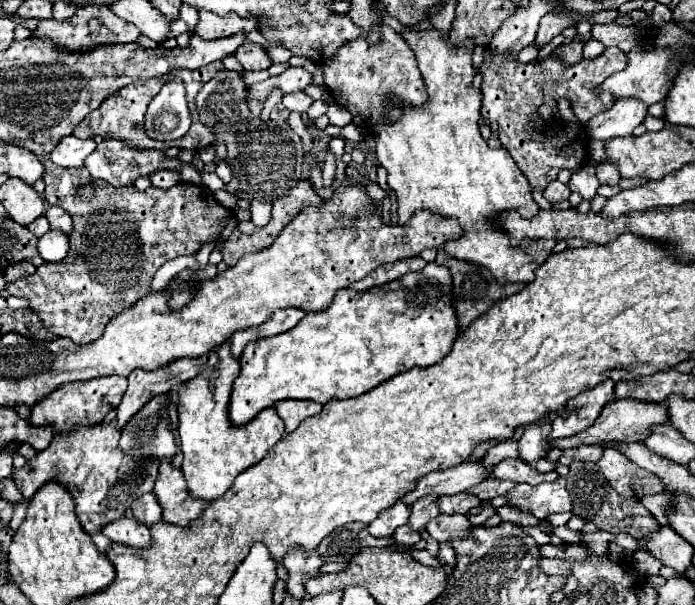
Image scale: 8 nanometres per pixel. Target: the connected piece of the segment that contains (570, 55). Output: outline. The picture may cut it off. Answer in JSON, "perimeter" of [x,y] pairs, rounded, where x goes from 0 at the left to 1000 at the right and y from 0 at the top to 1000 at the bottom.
{"perimeter":[[[829,63],[826,69],[820,73],[812,73],[812,76],[800,76],[794,83],[797,93],[806,93],[809,99],[814,99],[812,106],[829,106],[832,99],[837,99],[837,69]]]}

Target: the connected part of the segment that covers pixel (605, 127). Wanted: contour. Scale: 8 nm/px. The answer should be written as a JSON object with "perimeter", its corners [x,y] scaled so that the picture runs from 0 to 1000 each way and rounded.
{"perimeter":[[[895,162],[878,182],[858,188],[843,202],[846,225],[852,231],[878,231],[886,225],[909,225],[912,212],[927,198],[932,182],[921,175],[921,169],[909,169],[909,162]]]}

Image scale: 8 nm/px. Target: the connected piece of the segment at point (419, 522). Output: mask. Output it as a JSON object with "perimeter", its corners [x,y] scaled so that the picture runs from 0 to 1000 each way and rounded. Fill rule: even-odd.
{"perimeter":[[[610,820],[610,823],[601,823],[599,833],[593,833],[593,850],[587,856],[587,866],[593,876],[604,879],[607,873],[613,873],[613,866],[627,856],[633,850],[633,843],[627,843],[627,823],[630,820]]]}

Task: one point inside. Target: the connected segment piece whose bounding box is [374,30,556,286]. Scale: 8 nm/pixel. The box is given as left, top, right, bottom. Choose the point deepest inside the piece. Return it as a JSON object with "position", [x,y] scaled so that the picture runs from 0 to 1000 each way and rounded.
{"position":[627,263]}

